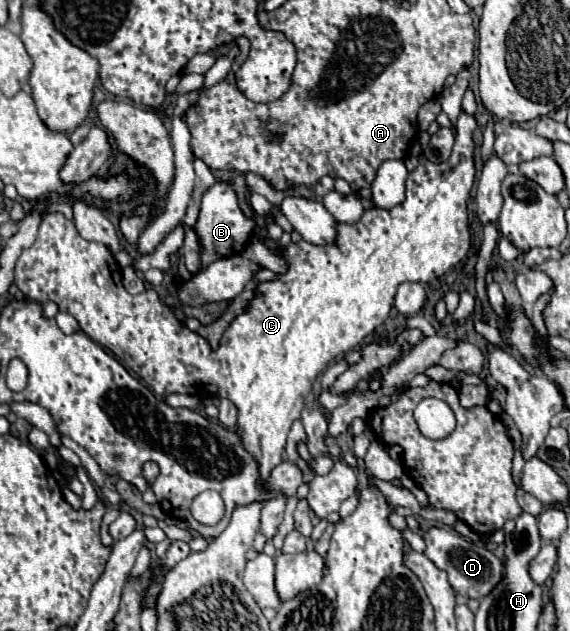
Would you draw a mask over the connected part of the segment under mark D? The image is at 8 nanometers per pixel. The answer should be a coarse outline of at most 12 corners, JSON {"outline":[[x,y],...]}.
{"outline":[[450,525],[424,531],[424,555],[456,593],[480,599],[504,563]]}

